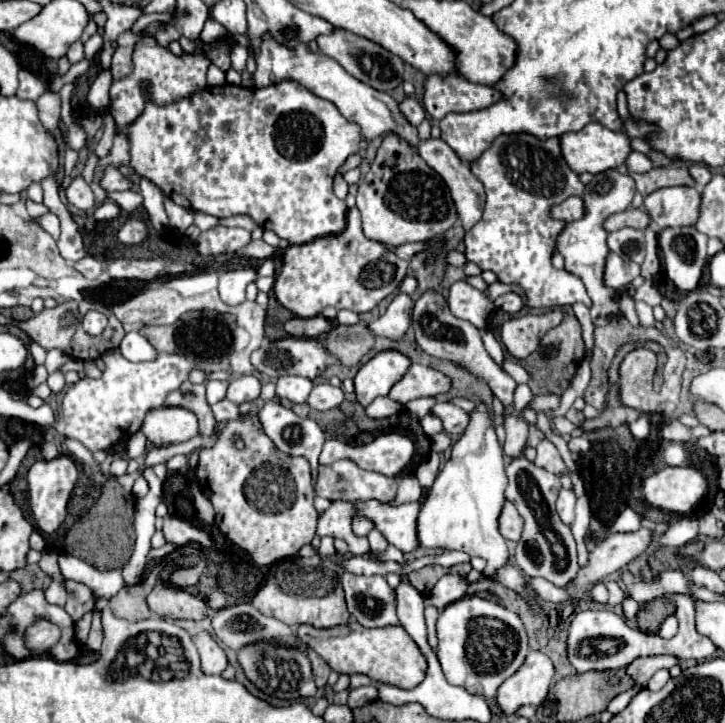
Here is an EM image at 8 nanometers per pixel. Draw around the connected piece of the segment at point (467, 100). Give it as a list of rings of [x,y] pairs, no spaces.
[[[431,75],[425,79],[425,95],[423,95],[423,107],[425,111],[435,117],[435,119],[443,119],[447,113],[471,113],[471,111],[481,111],[485,107],[491,107],[493,103],[505,99],[501,91],[487,87],[487,85],[479,85],[479,83],[471,83],[467,79],[461,79],[459,75]]]

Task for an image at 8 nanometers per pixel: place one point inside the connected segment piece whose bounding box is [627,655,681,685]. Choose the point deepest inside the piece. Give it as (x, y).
(641, 669)

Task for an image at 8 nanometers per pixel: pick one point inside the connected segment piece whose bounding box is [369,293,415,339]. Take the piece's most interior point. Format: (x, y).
(394, 323)

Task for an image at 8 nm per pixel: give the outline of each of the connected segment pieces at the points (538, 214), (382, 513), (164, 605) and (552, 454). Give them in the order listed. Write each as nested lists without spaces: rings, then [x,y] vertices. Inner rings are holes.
[[[529,133],[499,135],[489,145],[489,149],[481,153],[479,159],[471,161],[471,171],[485,185],[487,205],[481,221],[465,233],[465,257],[477,263],[481,269],[491,269],[501,283],[517,283],[525,291],[529,307],[563,307],[573,305],[577,301],[591,307],[589,295],[581,279],[575,279],[575,275],[571,275],[569,271],[557,271],[551,265],[555,239],[559,231],[565,227],[565,221],[551,219],[549,209],[551,205],[561,203],[571,195],[581,195],[585,189],[585,185],[579,181],[579,175],[563,159],[559,137],[541,141]]]
[[[369,499],[353,501],[353,505],[355,505],[353,517],[369,519],[391,545],[395,545],[403,553],[411,553],[413,549],[417,549],[415,521],[419,513],[419,503],[389,505],[379,499]]]
[[[157,583],[147,597],[149,609],[159,617],[169,619],[205,619],[207,605],[181,589],[173,589],[165,583]]]
[[[543,439],[539,445],[537,445],[537,459],[533,461],[537,467],[543,467],[547,469],[549,473],[555,473],[555,475],[561,475],[561,473],[569,473],[563,465],[563,459],[557,451],[557,447],[549,441],[549,439]]]

